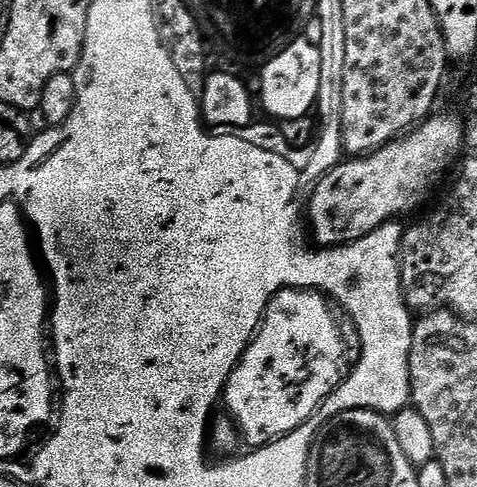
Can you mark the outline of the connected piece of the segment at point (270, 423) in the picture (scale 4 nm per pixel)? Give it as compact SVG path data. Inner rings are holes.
M288 290L282 298L286 300L286 314L272 312L265 315L222 393L222 404L228 407L227 415L234 421L242 440L252 444L248 446L253 449L263 448L265 444L298 430L298 426L313 419L318 409L324 405L326 397L343 385L350 368L348 352L344 349L344 336L332 317L333 305L329 297L311 290Z

